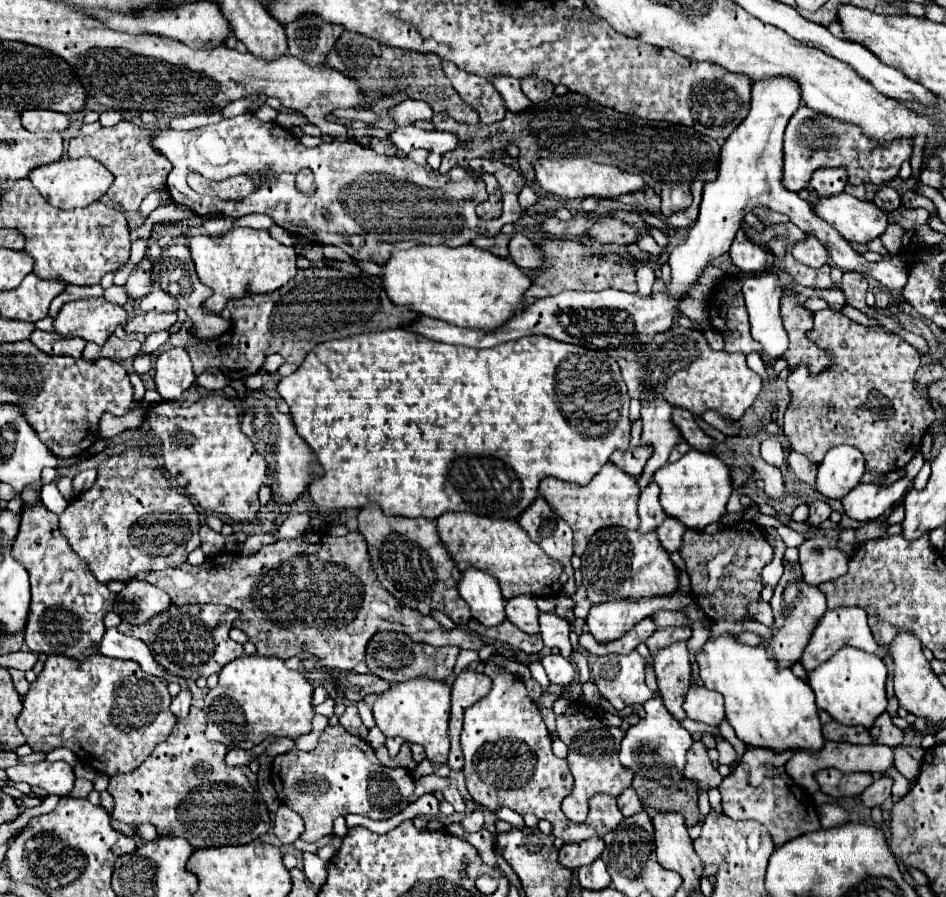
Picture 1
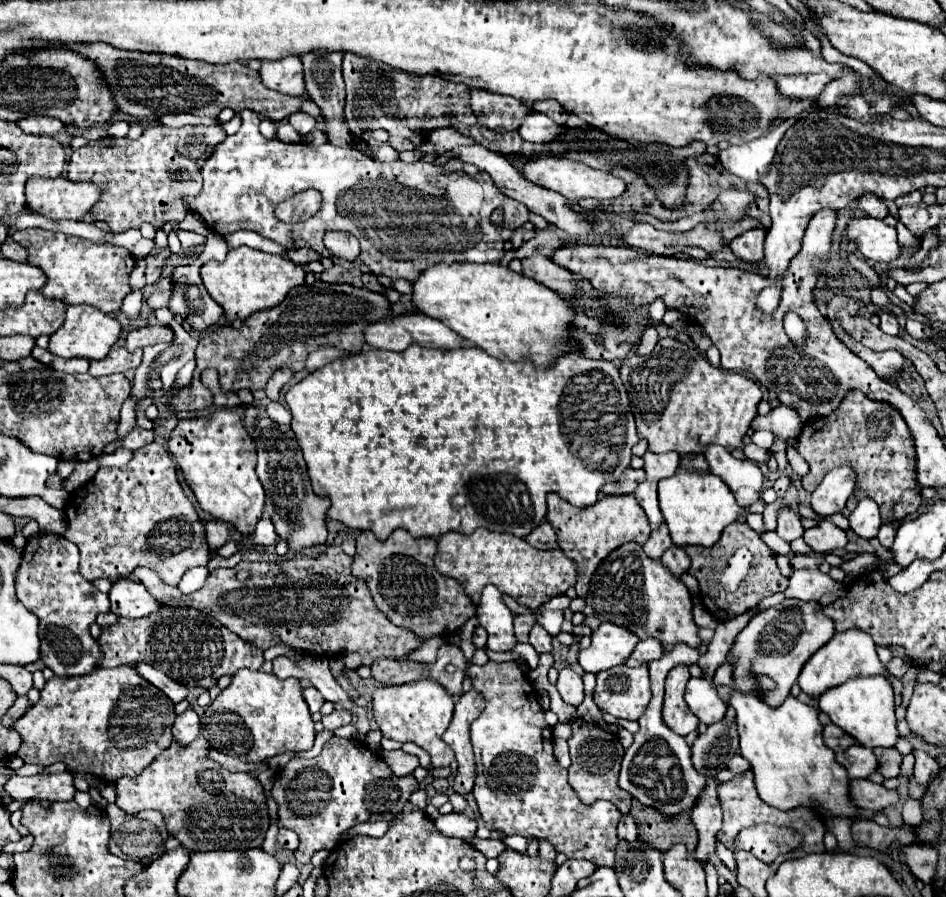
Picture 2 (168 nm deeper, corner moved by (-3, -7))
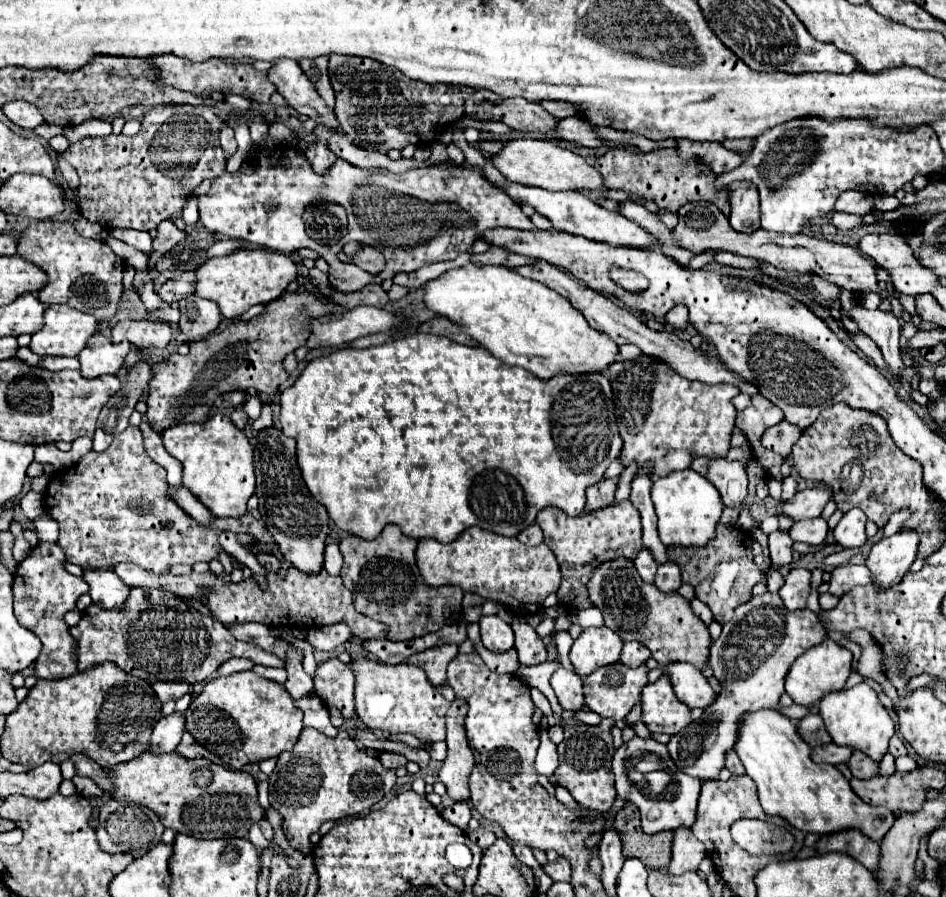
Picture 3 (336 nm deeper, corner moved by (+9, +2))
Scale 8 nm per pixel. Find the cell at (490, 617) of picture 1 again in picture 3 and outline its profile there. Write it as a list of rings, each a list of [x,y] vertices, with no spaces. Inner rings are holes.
[[[483,615],[479,619],[481,641],[489,651],[507,651],[513,647],[513,629],[495,615]]]

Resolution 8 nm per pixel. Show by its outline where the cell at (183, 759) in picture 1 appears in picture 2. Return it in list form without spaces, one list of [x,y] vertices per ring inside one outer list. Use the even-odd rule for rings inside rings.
[[[199,736],[191,746],[181,746],[173,742],[167,750],[163,750],[139,776],[135,778],[119,778],[117,784],[117,806],[129,814],[137,814],[141,810],[153,808],[159,810],[167,822],[167,830],[173,838],[177,838],[187,850],[249,850],[261,848],[265,840],[265,832],[269,828],[267,802],[263,794],[263,786],[251,774],[233,774],[225,770],[221,764],[207,758],[207,742]]]

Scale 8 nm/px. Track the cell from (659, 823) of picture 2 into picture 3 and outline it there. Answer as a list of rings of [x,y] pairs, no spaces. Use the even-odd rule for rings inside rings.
[[[625,803],[625,807],[617,813],[615,829],[621,835],[625,857],[639,857],[647,867],[653,869],[665,869],[669,865],[675,831],[647,835],[641,829],[641,817],[633,803]]]

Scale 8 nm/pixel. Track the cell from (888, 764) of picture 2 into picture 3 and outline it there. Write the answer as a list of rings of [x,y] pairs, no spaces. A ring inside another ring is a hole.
[[[853,751],[847,765],[849,765],[853,777],[857,777],[857,779],[871,779],[871,777],[879,775],[879,761],[873,761],[863,751]]]

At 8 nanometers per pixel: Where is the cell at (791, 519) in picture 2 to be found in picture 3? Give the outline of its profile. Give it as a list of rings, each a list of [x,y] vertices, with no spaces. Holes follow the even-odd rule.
[[[777,529],[777,531],[769,533],[771,563],[773,565],[787,565],[787,563],[791,563],[791,553],[793,553],[791,545],[793,545],[793,541],[791,541],[791,537],[789,537],[787,531]]]

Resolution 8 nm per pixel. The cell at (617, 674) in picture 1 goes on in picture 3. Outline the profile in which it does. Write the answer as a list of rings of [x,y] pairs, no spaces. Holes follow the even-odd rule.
[[[621,661],[605,665],[605,667],[599,667],[591,675],[587,675],[587,679],[583,679],[585,703],[589,705],[591,711],[599,713],[601,717],[611,717],[615,721],[625,719],[625,715],[631,711],[631,707],[635,703],[639,703],[639,699],[641,699],[641,689],[647,683],[647,671],[649,671],[647,665],[627,667]]]

